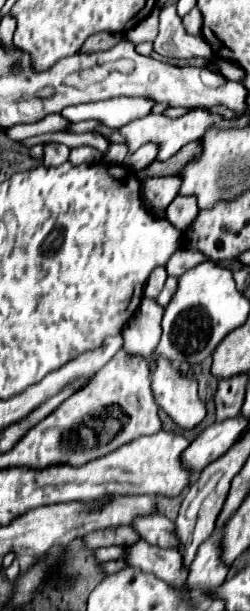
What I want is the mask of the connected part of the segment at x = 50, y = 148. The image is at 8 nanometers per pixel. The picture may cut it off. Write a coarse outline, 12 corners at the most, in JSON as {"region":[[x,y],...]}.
{"region":[[45,144],[43,164],[61,166],[69,160],[65,144]]}

